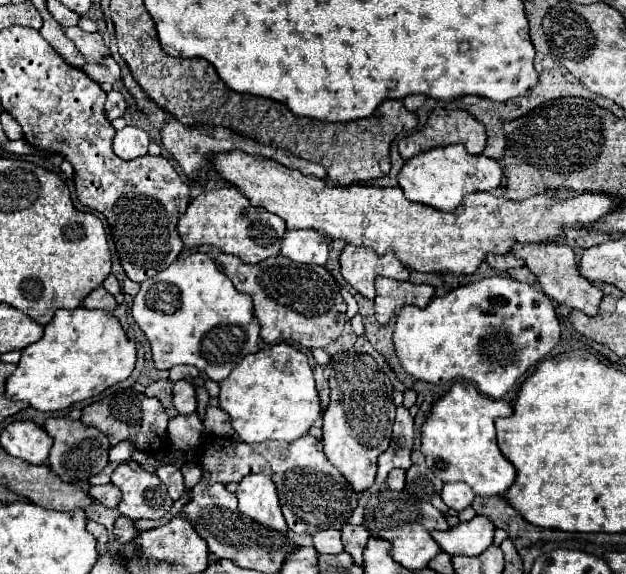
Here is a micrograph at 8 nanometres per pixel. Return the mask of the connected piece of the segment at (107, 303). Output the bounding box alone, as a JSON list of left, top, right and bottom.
[84,286,116,312]

